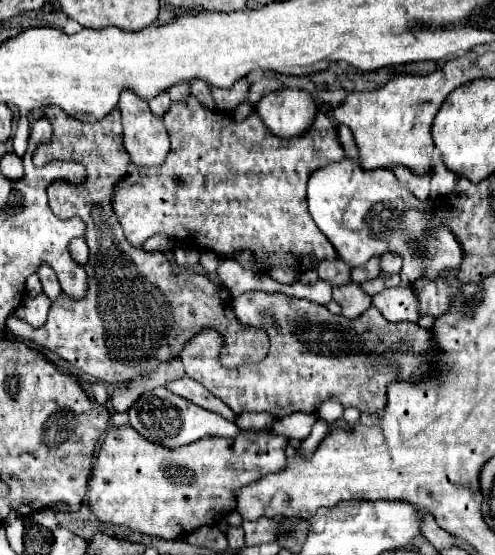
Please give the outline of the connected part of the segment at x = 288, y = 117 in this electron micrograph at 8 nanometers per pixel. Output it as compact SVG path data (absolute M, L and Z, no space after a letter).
M282 88L278 92L266 94L256 104L256 112L272 134L280 138L292 138L308 130L316 114L316 104L312 96L304 90Z

